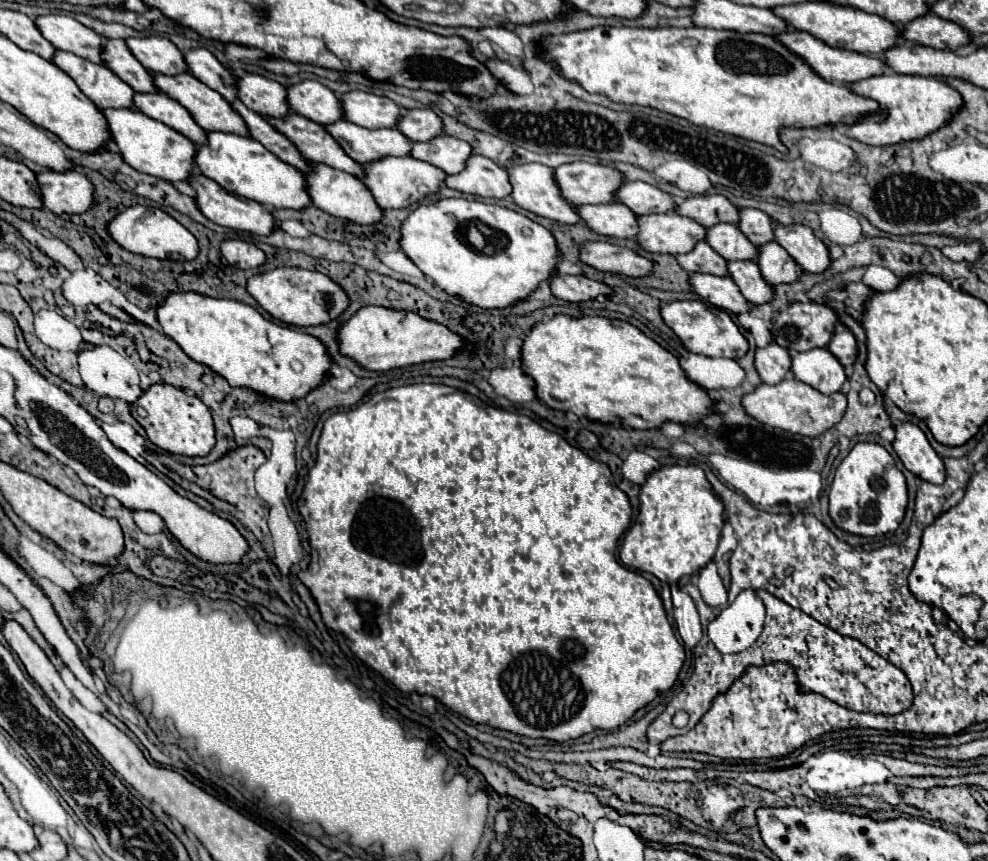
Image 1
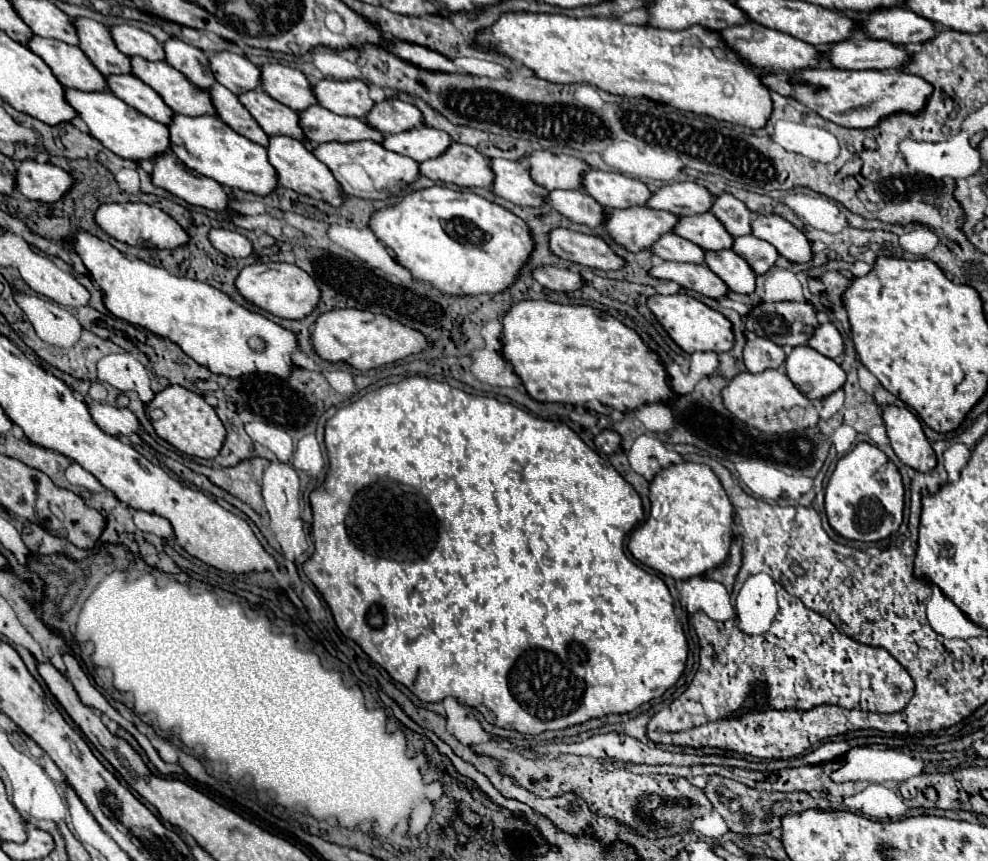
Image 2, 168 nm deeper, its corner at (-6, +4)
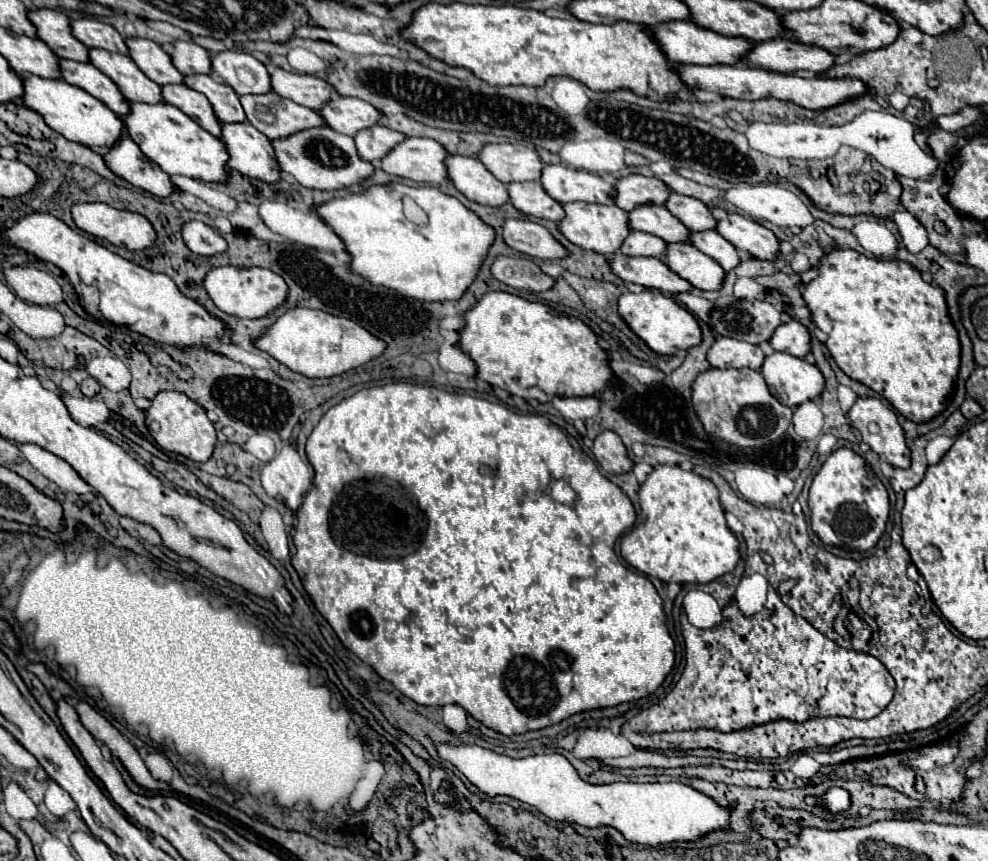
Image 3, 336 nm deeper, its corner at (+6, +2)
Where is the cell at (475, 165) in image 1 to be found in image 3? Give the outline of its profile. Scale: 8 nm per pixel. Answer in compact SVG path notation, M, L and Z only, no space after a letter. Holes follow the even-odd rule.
M406 137L380 159L380 167L390 175L406 177L416 183L438 185L446 181L446 157L448 151L438 141Z

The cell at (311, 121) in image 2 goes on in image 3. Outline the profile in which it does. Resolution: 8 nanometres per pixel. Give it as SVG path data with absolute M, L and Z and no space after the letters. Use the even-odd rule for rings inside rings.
M276 93L240 95L240 103L248 123L268 139L288 137L302 129L326 125L316 111L294 105L294 101L286 101L286 97L278 97Z

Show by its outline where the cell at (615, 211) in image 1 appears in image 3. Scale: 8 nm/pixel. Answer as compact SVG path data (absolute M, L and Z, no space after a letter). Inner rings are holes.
M536 181L508 183L508 197L510 203L524 215L534 215L550 221L560 221L564 217L560 203L554 201Z

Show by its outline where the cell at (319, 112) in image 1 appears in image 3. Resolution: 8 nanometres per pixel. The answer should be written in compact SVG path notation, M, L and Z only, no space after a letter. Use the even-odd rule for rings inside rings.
M220 51L210 55L210 69L216 73L226 85L230 85L238 95L246 93L268 93L270 75L268 69L244 51Z

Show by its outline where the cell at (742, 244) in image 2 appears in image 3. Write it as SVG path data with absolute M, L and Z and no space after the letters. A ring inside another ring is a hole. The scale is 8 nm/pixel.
M716 231L690 233L690 241L686 241L686 243L694 245L698 251L702 251L708 257L712 257L724 271L730 271L730 269L734 269L740 263L740 255L738 255L736 247L730 245Z

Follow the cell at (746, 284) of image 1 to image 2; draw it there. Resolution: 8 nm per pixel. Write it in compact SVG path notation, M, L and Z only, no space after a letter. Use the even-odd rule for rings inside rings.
M732 249L708 251L706 267L712 269L734 293L754 293L756 275L750 271L750 265Z

